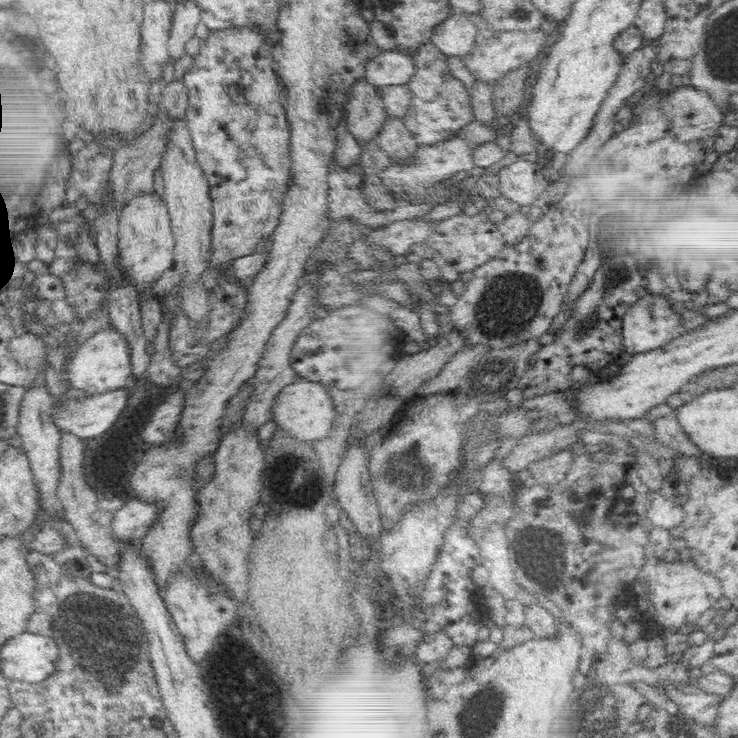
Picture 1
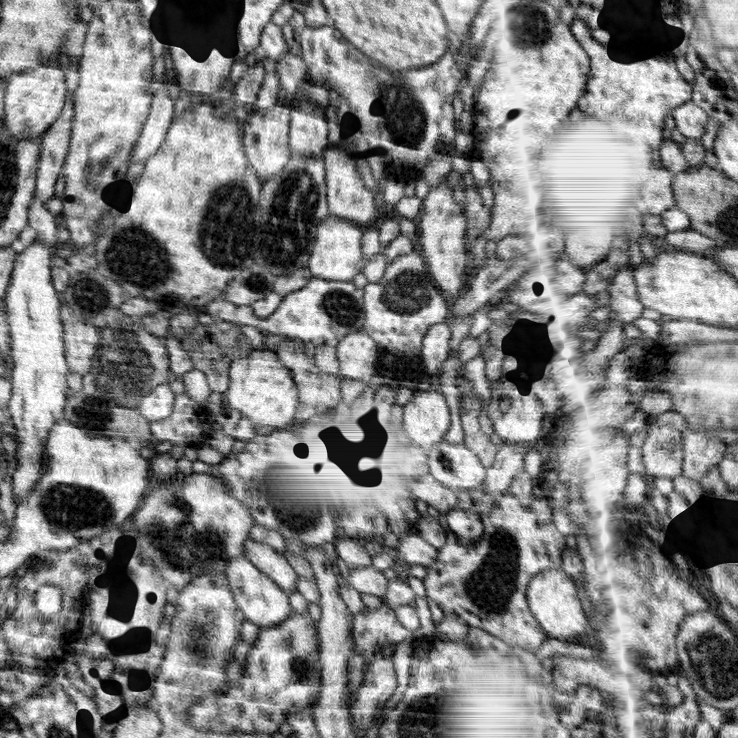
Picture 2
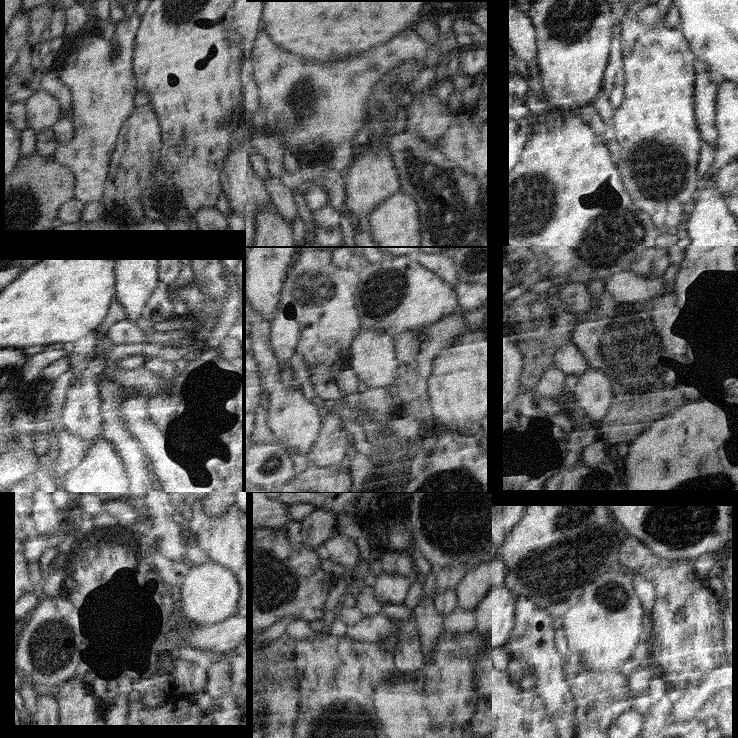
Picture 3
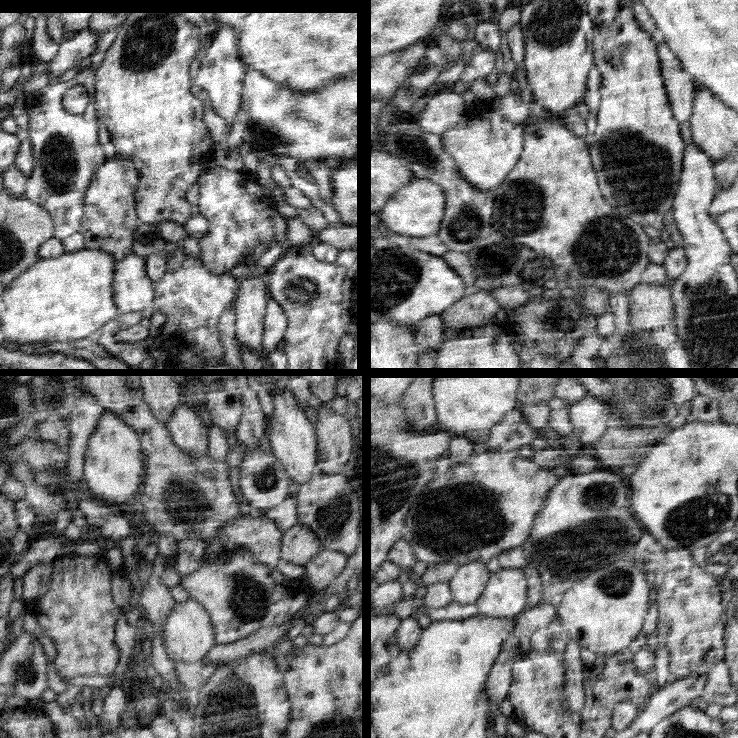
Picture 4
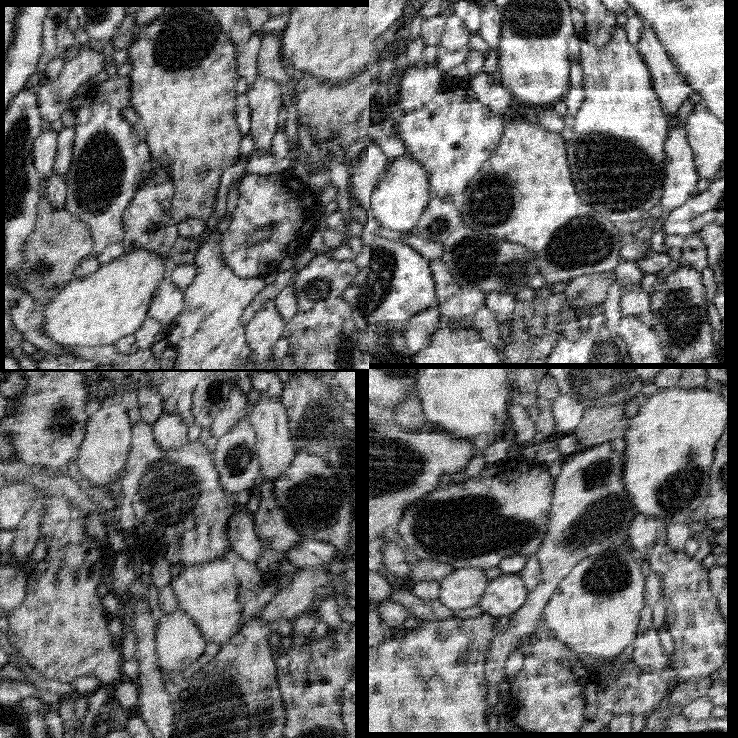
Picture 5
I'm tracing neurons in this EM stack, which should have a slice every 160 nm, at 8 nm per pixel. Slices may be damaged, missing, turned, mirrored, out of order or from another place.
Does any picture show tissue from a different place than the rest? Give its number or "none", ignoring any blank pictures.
1

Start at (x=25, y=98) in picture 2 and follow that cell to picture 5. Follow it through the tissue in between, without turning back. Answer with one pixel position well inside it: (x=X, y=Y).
(x=708, y=137)

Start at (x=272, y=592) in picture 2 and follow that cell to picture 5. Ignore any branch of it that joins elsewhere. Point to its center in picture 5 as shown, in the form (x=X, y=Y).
(x=504, y=595)

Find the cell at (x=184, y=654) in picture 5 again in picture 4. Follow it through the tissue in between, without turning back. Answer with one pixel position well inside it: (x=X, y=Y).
(x=186, y=638)

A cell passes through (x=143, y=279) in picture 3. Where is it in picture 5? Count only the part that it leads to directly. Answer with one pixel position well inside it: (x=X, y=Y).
(x=166, y=302)

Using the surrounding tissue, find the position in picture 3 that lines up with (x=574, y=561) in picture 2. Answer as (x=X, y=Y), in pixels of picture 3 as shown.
(x=178, y=544)

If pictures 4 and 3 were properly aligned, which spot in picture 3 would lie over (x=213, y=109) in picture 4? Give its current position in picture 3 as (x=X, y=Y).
(x=241, y=64)

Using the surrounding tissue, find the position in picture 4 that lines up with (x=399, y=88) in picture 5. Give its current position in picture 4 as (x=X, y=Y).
(x=422, y=107)

